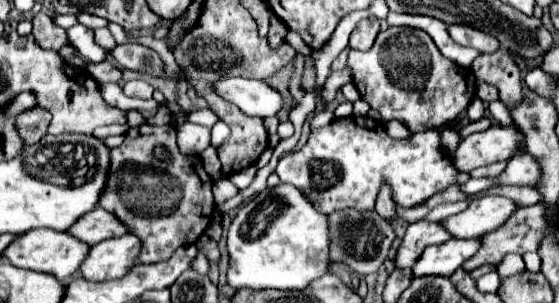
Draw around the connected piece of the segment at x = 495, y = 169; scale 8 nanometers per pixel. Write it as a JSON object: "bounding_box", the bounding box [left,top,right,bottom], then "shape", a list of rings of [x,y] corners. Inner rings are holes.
{"bounding_box":[470,161,506,177],"shape":[[[506,161],[492,163],[488,167],[480,167],[476,171],[470,171],[470,177],[496,177],[496,175],[500,175],[504,171],[504,167],[506,167]]]}

